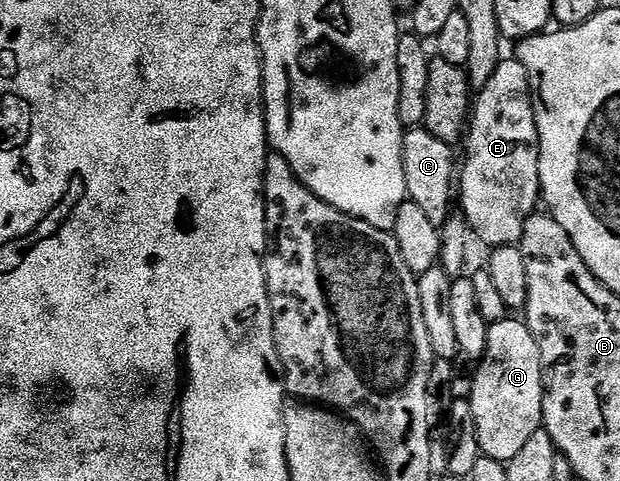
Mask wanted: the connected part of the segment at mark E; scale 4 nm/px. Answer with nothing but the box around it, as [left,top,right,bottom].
[460,57,540,248]

